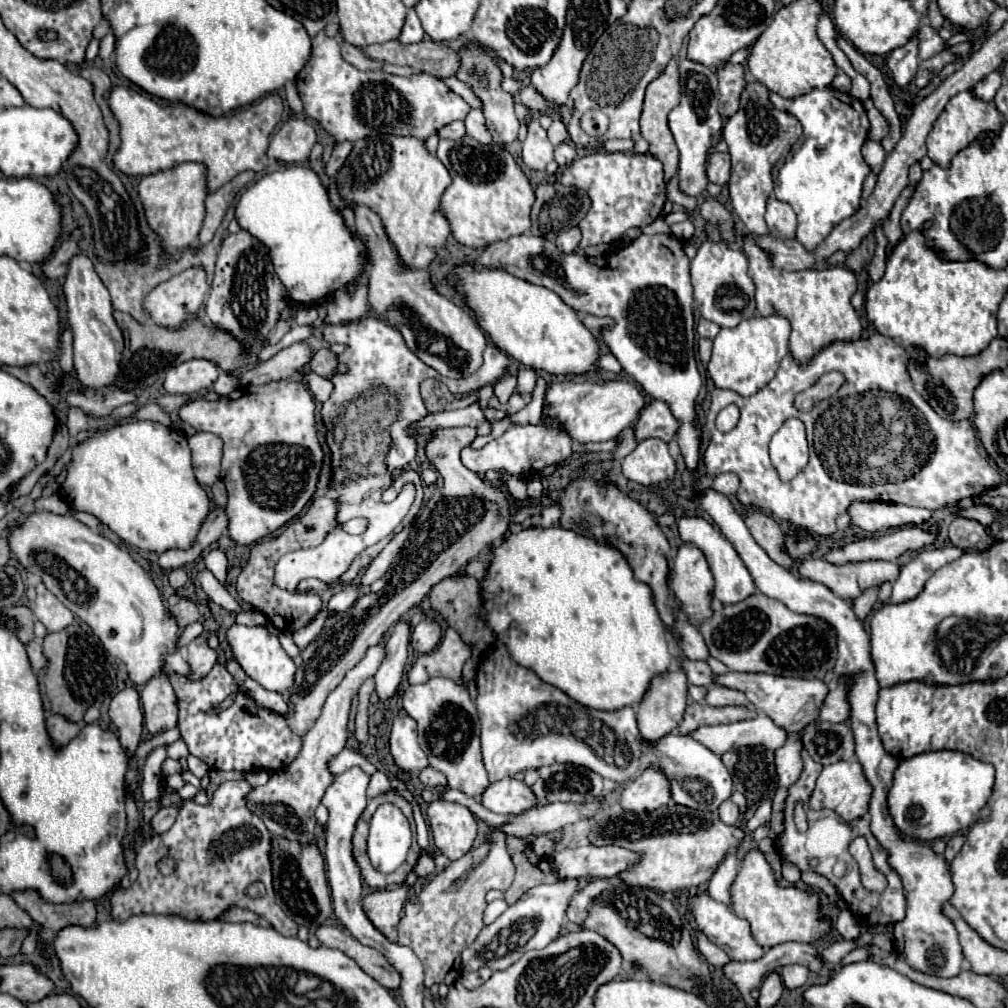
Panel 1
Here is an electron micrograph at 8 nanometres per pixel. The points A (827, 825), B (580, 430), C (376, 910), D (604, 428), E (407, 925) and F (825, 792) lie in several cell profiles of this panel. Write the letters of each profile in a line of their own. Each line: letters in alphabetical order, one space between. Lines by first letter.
A
B D
C
E
F

